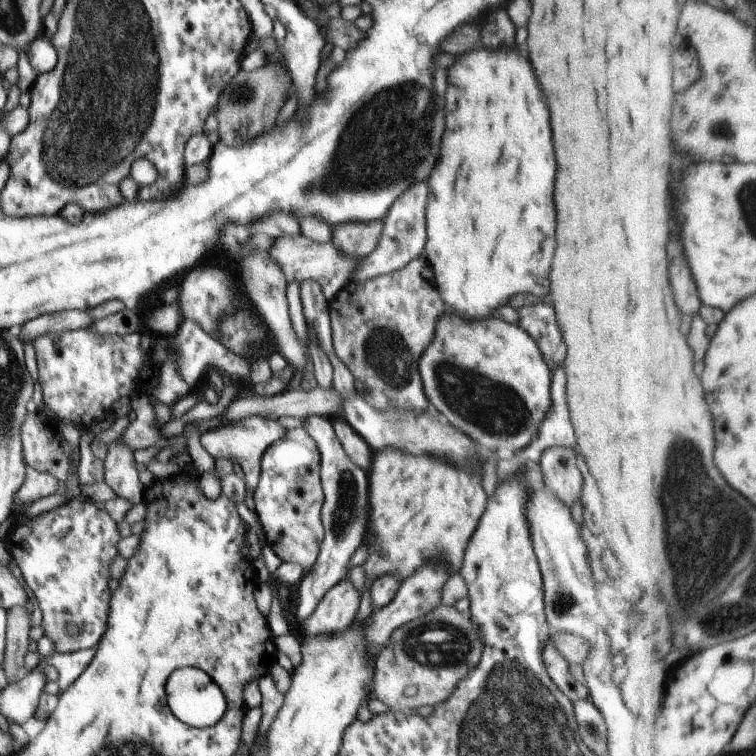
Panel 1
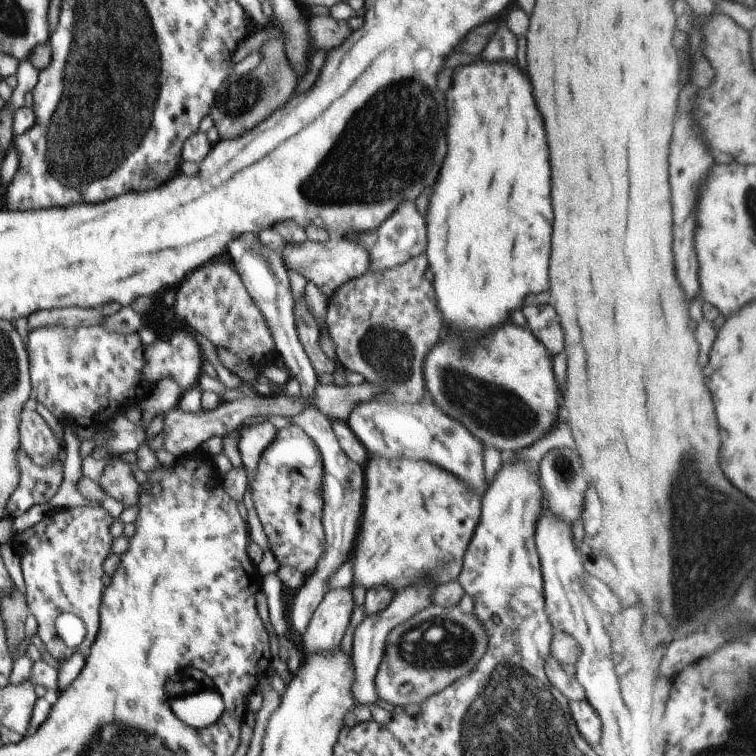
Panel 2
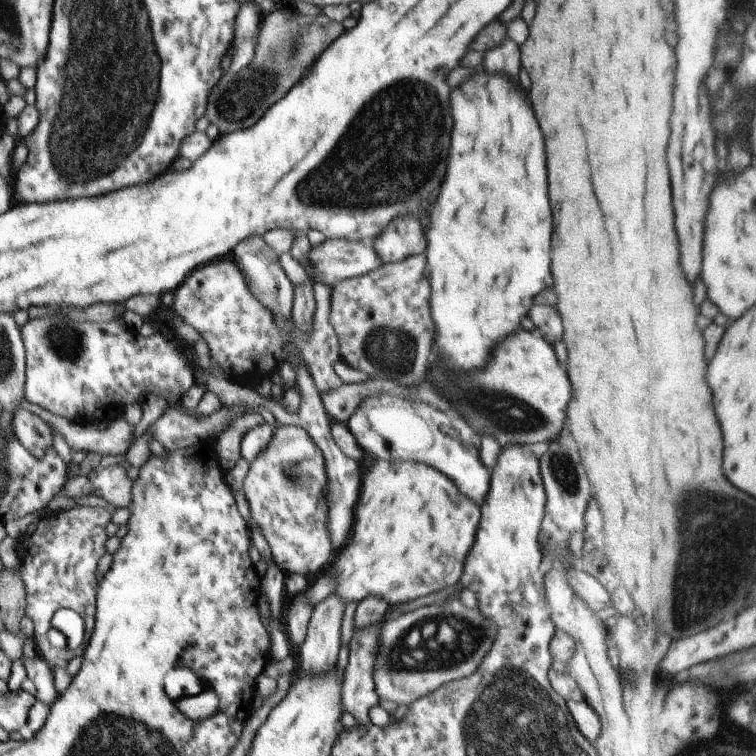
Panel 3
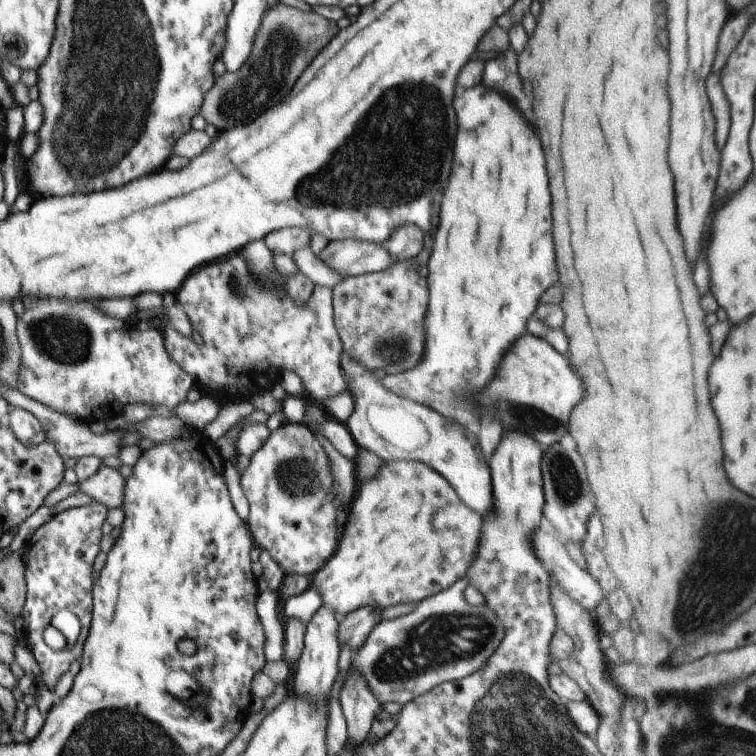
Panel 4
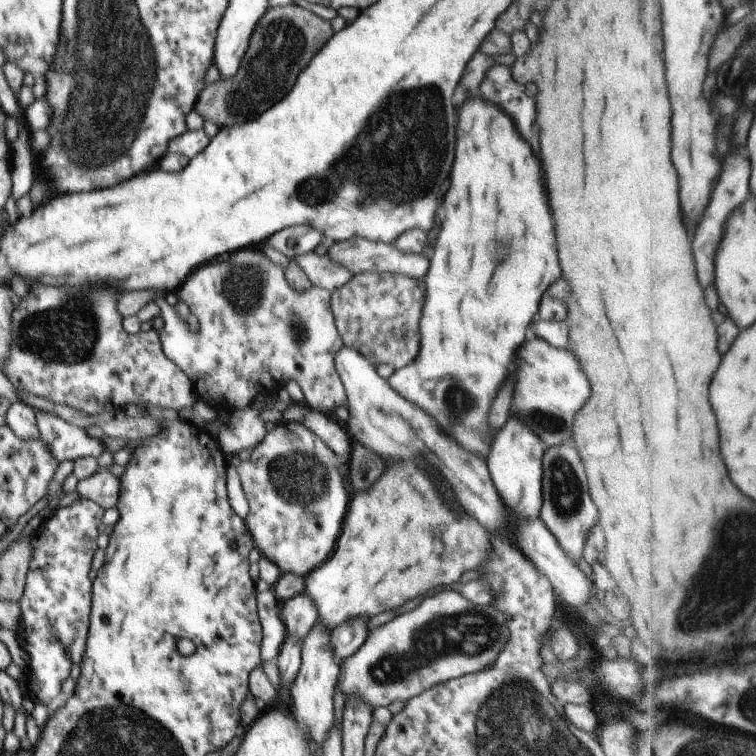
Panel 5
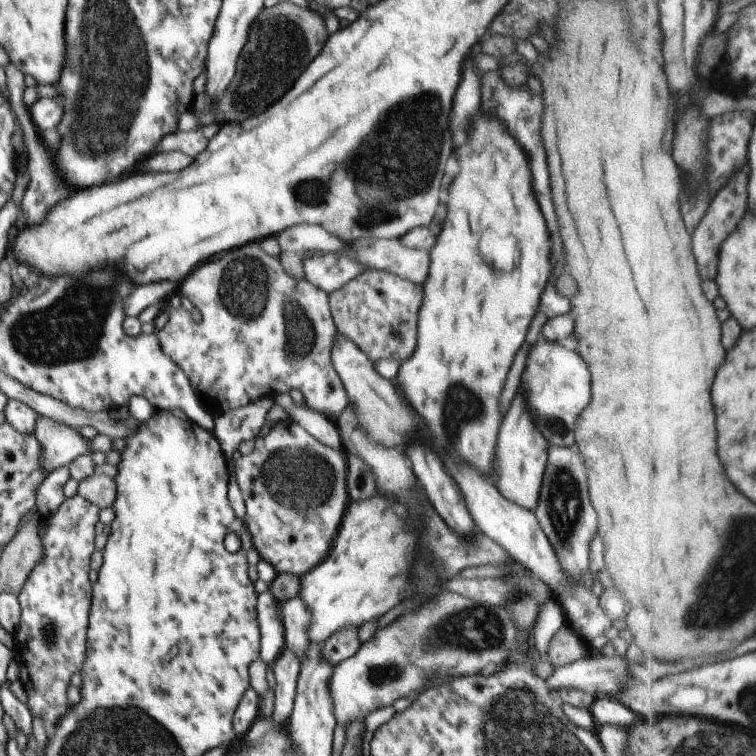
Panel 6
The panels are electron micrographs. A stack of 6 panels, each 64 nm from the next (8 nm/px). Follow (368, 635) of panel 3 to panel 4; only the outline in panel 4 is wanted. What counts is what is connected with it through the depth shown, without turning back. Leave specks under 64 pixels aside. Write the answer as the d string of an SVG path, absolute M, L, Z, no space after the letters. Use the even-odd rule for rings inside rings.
M353 668L347 670L338 697L347 726L345 747L347 750L353 750L353 746L359 748L359 744L365 742L380 706L377 704L377 700L371 696L371 690L369 690L365 678L361 674L353 672Z

